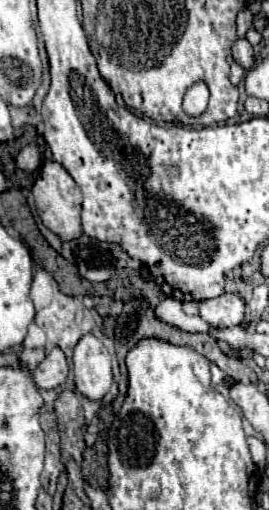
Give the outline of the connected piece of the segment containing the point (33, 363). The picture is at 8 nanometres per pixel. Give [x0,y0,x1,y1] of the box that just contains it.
[20,348,44,370]

